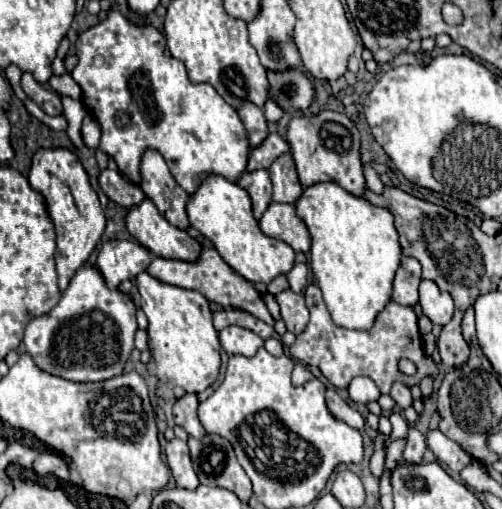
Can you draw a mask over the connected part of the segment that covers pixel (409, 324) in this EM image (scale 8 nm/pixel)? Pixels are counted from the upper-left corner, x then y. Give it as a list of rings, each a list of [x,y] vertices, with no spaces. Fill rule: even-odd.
[[[310,284],[304,290],[304,296],[306,296],[306,306],[310,310],[310,322],[306,330],[296,336],[296,342],[290,346],[290,354],[292,358],[308,366],[320,368],[320,372],[326,376],[326,380],[332,386],[342,390],[342,388],[348,388],[352,378],[368,376],[370,380],[374,380],[374,384],[380,388],[382,394],[388,394],[392,384],[396,382],[402,382],[404,386],[412,388],[420,384],[424,376],[430,376],[430,378],[438,376],[436,362],[428,358],[422,350],[418,316],[412,308],[390,302],[384,308],[384,312],[380,312],[380,316],[376,318],[376,324],[370,330],[346,330],[346,328],[338,328],[332,322],[330,312],[326,310],[326,304],[322,300],[322,292],[316,284]],[[400,358],[412,360],[418,366],[418,372],[414,376],[404,376],[402,372],[398,372]]]

